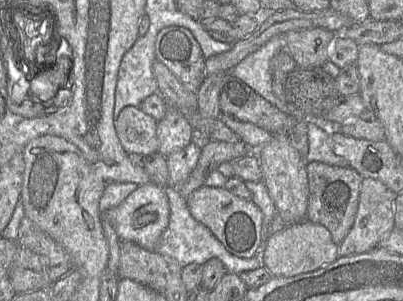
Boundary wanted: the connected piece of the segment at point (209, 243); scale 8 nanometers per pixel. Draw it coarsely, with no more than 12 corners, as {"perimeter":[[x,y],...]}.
{"perimeter":[[176,188],[169,221],[154,249],[182,268],[219,259],[234,274],[263,266],[228,252],[193,218]]}

